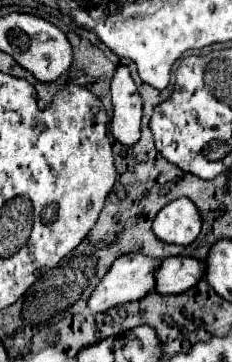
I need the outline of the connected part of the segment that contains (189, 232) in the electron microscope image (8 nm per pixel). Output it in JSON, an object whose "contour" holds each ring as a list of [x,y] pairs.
{"contour":[[[175,199],[157,213],[153,233],[165,243],[189,245],[201,233],[201,213],[191,199]]]}

